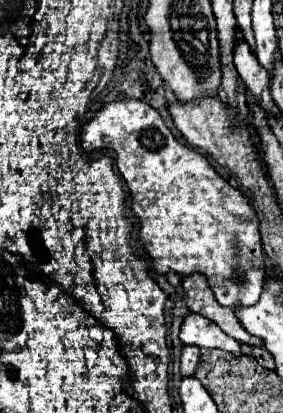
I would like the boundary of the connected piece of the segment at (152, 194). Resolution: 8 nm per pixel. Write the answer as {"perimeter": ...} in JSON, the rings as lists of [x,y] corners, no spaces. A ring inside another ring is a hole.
{"perimeter":[[[141,100],[111,102],[83,126],[81,146],[85,152],[93,152],[95,148],[111,148],[117,152],[117,168],[129,186],[133,196],[133,212],[141,222],[143,248],[153,258],[159,274],[177,272],[181,276],[189,276],[193,272],[201,272],[209,278],[217,302],[227,308],[253,306],[259,300],[265,288],[267,268],[255,208],[245,194],[223,180],[201,154],[179,144],[157,110]]]}

